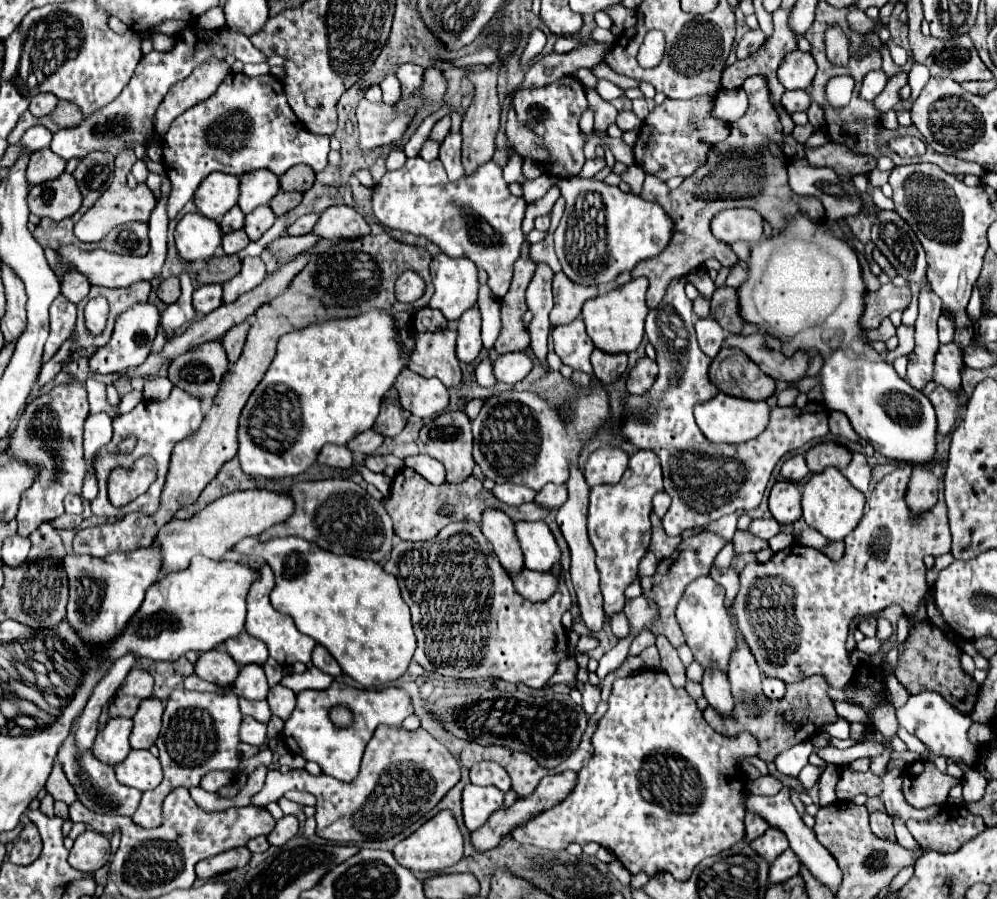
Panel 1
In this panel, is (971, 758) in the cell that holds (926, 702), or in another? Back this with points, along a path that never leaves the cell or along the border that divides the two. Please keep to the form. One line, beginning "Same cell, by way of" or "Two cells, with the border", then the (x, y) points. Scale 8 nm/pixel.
Same cell, by way of (919, 707), (968, 752)

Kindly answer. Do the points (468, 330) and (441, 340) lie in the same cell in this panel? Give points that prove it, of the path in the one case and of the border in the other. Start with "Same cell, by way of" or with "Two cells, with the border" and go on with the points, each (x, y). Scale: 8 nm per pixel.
Two cells, with the border (454, 326), (458, 331), (458, 337), (456, 340), (456, 354), (460, 362)

